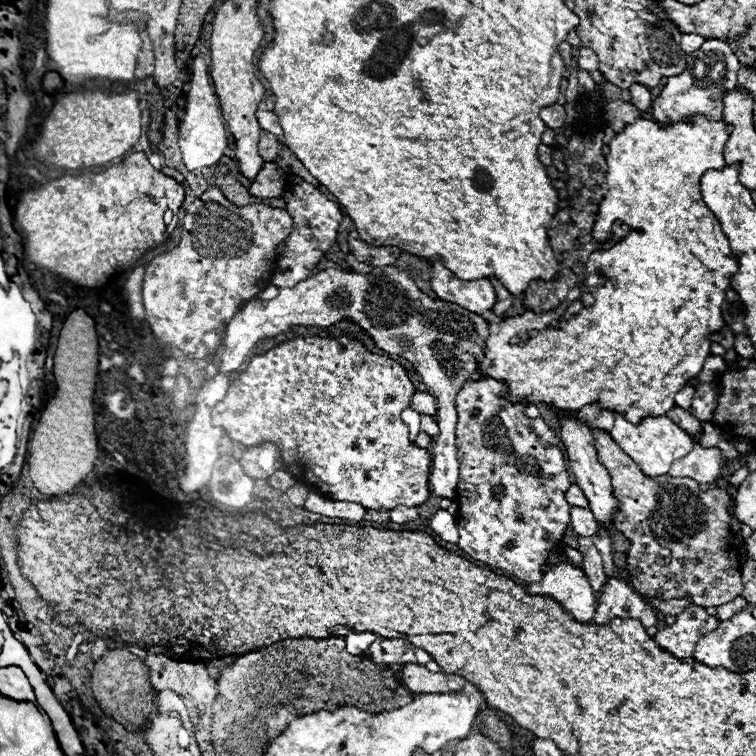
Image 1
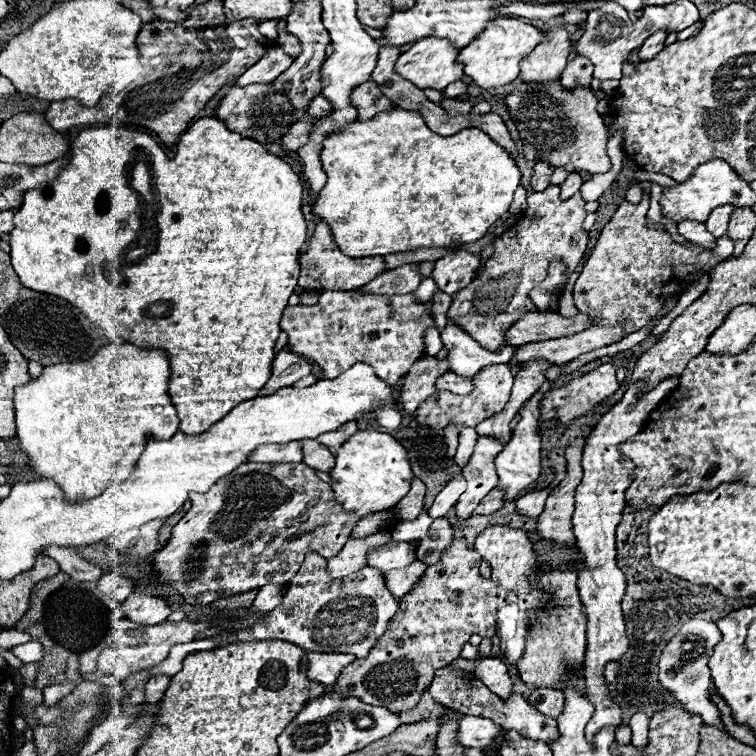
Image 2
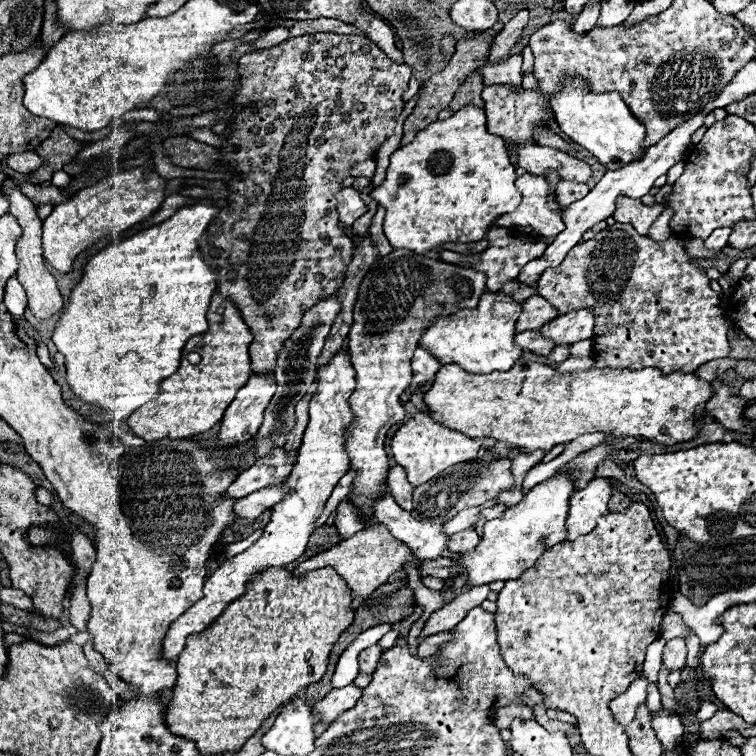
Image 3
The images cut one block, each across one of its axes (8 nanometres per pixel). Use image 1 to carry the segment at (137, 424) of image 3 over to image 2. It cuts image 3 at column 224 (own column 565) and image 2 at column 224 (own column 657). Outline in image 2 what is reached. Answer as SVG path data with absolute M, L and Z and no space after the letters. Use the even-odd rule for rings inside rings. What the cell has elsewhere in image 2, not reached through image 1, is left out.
M200 118L196 120L182 136L180 140L176 142L176 150L174 146L168 146L164 142L160 142L156 136L152 134L146 134L146 132L136 132L136 130L119 126L115 124L103 125L100 127L90 127L83 129L70 144L70 152L72 152L72 158L68 162L68 166L58 174L56 180L52 182L46 182L34 190L28 190L24 194L24 202L20 206L20 210L16 212L16 226L14 230L10 232L10 248L12 248L12 266L16 270L16 274L20 276L20 282L30 288L30 290L38 290L38 292L44 292L44 294L54 294L54 296L60 296L64 300L68 300L70 304L76 304L76 308L80 308L80 312L84 312L84 316L88 316L88 320L92 320L92 324L100 326L102 330L106 330L106 336L112 336L112 340L124 340L124 342L130 342L134 346L140 346L140 348L164 348L166 354L168 354L168 360L170 360L170 398L172 398L172 404L176 406L176 412L178 412L178 420L180 420L180 432L188 434L188 436L198 436L198 434L204 434L212 424L216 424L218 420L222 420L236 404L252 398L254 394L258 394L262 390L262 386L268 382L270 378L270 364L274 360L274 344L278 340L278 334L280 334L280 318L282 318L282 310L288 306L288 298L292 296L294 288L296 288L296 282L298 282L298 250L300 246L304 244L306 240L306 222L304 222L304 216L302 216L302 182L300 182L300 176L292 170L290 164L286 164L284 160L280 160L278 156L270 154L268 150L264 150L262 144L250 140L250 138L244 138L240 136L238 132L232 132L224 122L216 120L216 118ZM128 252L134 252L132 254L132 280L110 280L106 276L106 266L108 264L116 264L126 260L126 254Z

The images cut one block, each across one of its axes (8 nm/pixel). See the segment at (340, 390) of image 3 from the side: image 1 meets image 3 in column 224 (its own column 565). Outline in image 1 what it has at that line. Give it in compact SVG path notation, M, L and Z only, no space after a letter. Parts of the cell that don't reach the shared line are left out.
M560 562L552 566L540 582L528 586L530 594L556 598L578 622L592 622L594 618L594 590L582 568Z

